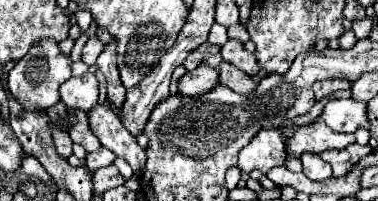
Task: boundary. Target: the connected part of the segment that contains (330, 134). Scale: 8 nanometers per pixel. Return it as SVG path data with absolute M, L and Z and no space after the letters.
M315 119L313 123L299 125L293 129L291 137L283 137L287 147L287 157L301 159L303 153L321 153L325 149L343 149L345 145L355 141L355 135L335 133L325 121Z

